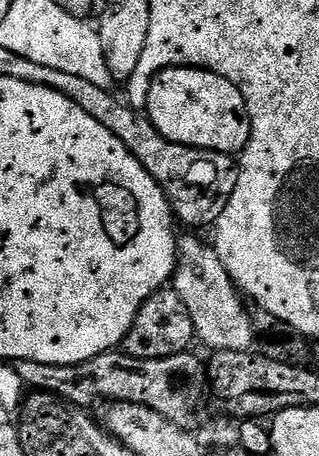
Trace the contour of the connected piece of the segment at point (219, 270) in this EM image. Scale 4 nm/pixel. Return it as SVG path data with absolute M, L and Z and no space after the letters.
M184 236L177 240L174 288L182 303L186 303L186 311L190 311L198 341L209 345L209 350L246 353L253 348L257 335L252 330L251 312L247 308L244 310L245 298L238 292L226 267L222 267L222 259L218 259L209 242L207 245L196 237Z

